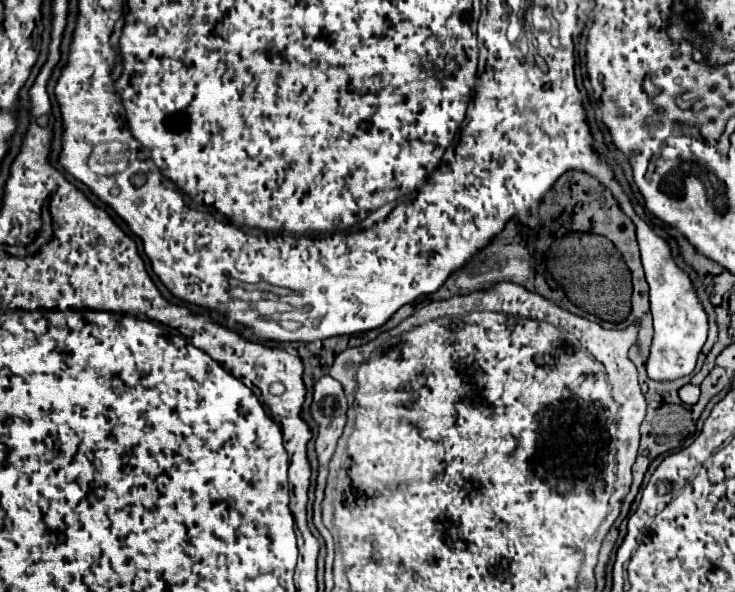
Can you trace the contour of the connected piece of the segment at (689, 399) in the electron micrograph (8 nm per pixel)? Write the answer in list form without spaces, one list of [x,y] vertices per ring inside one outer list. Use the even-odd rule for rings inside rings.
[[[683,385],[681,389],[679,389],[679,397],[681,397],[681,401],[685,403],[685,405],[695,405],[697,403],[697,399],[699,399],[699,387],[695,387],[695,385]]]

